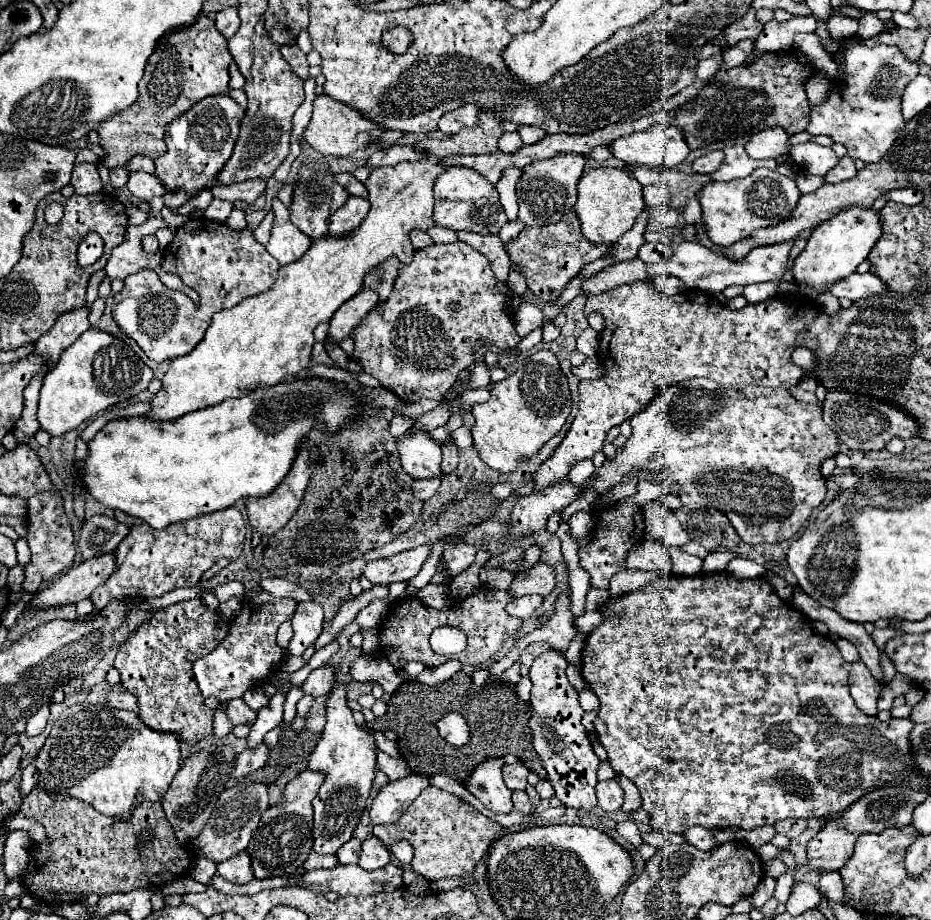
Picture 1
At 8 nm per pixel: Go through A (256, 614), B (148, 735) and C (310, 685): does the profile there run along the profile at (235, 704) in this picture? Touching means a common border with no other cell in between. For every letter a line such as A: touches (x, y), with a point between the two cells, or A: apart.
A: touches (231, 698)
B: apart
C: apart

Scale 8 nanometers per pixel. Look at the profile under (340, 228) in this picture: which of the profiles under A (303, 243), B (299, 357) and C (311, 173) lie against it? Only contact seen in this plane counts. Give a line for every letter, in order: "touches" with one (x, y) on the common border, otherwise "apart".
A: apart
B: touches (354, 229)
C: touches (333, 212)

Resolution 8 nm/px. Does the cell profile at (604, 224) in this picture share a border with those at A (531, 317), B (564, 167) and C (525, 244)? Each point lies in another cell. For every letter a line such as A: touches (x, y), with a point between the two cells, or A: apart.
A: apart
B: touches (576, 191)
C: touches (584, 235)

